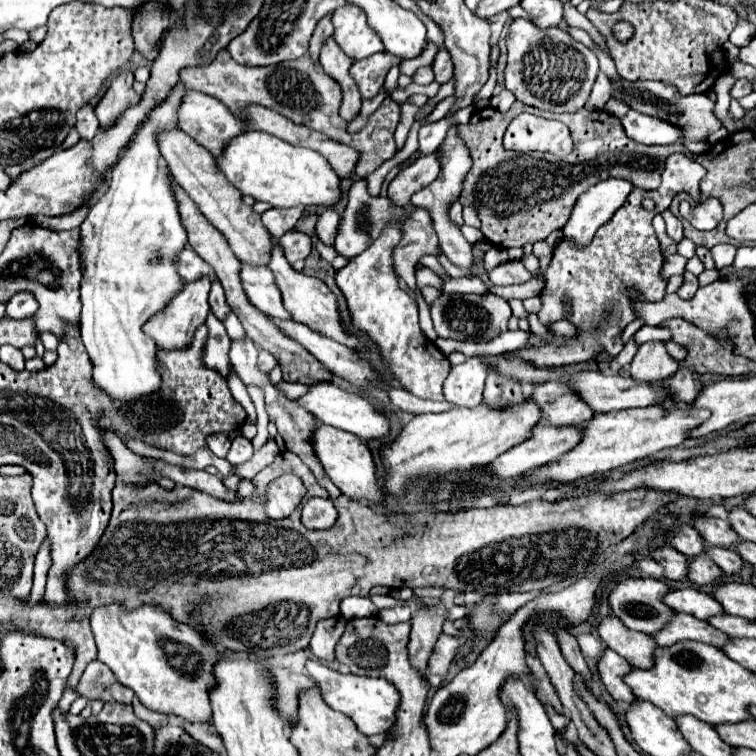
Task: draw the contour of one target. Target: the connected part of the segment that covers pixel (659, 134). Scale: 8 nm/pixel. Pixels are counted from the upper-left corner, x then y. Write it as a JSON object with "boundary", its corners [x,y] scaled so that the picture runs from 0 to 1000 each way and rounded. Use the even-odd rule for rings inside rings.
{"boundary":[[[831,147],[820,160],[828,179],[852,192],[878,192],[902,184],[902,173],[889,168],[889,163],[862,157],[860,152],[847,152],[844,147]]]}

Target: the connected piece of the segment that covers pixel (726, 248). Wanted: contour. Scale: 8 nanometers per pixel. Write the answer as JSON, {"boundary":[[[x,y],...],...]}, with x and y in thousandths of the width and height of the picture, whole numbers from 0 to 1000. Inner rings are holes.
{"boundary":[[[947,324],[939,332],[942,332],[942,343],[947,348],[947,356],[968,351],[971,337],[974,337],[974,327],[971,324]]]}

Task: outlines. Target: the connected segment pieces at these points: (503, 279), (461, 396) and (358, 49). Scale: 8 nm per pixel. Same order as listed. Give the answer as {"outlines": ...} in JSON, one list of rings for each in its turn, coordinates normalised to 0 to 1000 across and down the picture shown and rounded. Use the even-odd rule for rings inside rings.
{"outlines":[[[[672,345],[651,356],[651,374],[653,377],[680,377],[680,374],[696,374],[706,364],[693,353],[690,345]]],[[[622,472],[614,480],[601,483],[593,501],[587,504],[590,530],[598,536],[630,538],[638,530],[646,488],[648,480],[635,472]]],[[[458,4],[455,9],[447,9],[439,22],[442,30],[442,46],[444,57],[455,65],[458,73],[466,73],[466,78],[484,78],[495,70],[511,70],[500,44],[484,30],[481,15],[476,15],[474,7]]]]}

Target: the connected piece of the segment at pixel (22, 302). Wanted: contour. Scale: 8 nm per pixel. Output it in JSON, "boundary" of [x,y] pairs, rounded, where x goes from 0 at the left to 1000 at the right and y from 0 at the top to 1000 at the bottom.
{"boundary":[[[26,388],[16,393],[8,403],[8,422],[37,422],[40,417],[48,414],[48,396],[37,388]]]}

